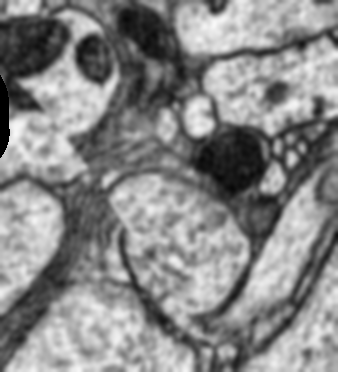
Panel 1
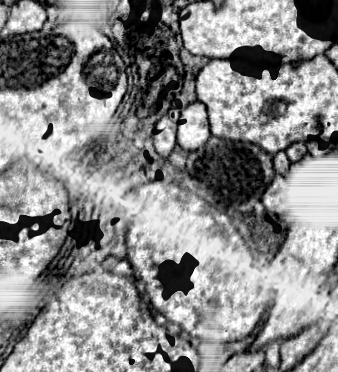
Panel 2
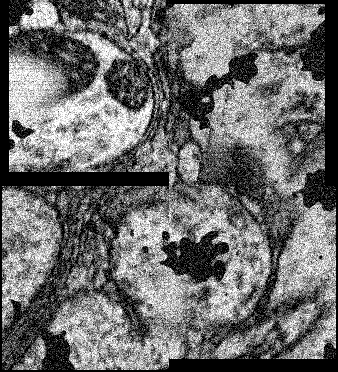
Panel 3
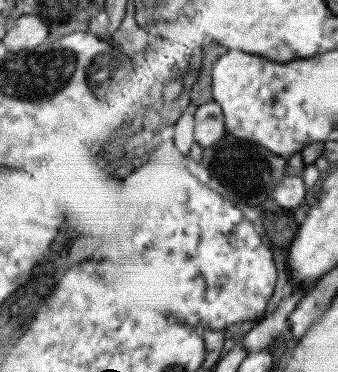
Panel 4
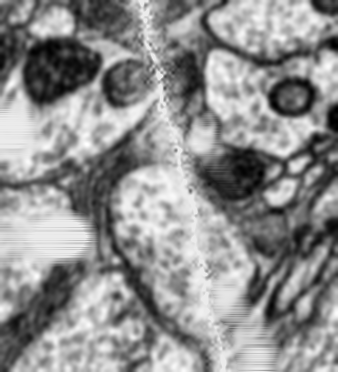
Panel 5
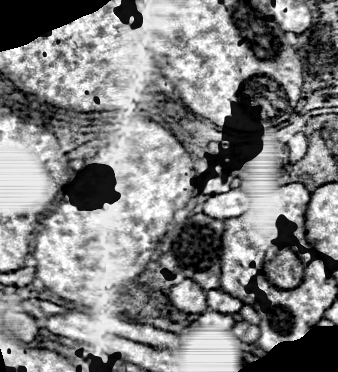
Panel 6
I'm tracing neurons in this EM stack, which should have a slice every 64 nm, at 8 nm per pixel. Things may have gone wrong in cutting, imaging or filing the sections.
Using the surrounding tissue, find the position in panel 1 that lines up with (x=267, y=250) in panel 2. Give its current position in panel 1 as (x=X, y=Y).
(x=261, y=233)

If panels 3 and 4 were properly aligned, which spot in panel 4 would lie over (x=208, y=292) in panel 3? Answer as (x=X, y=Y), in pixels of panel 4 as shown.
(x=217, y=295)

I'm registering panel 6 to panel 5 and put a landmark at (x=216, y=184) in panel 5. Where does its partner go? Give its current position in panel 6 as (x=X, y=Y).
(x=181, y=232)

